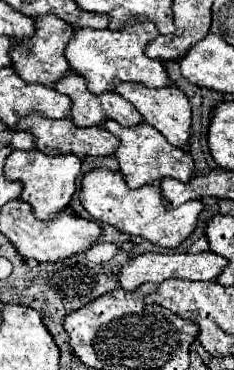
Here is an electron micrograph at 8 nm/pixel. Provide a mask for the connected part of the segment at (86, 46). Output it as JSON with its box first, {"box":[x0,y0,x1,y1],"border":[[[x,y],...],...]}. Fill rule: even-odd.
{"box":[64,19,170,95],"border":[[[132,19],[126,23],[126,27],[122,27],[118,31],[76,29],[66,45],[64,55],[70,63],[70,67],[74,67],[74,71],[86,79],[88,89],[96,95],[112,91],[114,79],[144,83],[146,87],[162,87],[162,85],[170,85],[170,77],[168,77],[164,65],[160,61],[146,57],[146,53],[144,53],[144,47],[156,35],[158,35],[156,25],[150,21],[144,21],[144,19]]]}

